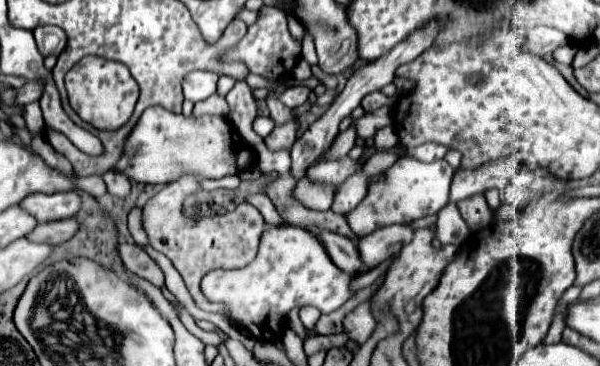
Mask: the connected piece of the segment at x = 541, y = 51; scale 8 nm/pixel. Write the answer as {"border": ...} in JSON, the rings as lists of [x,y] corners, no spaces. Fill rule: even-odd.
{"border":[[[539,26],[539,28],[531,28],[527,32],[523,50],[529,50],[535,56],[545,56],[563,44],[567,44],[567,38],[563,38],[563,34],[559,34],[559,30]]]}

